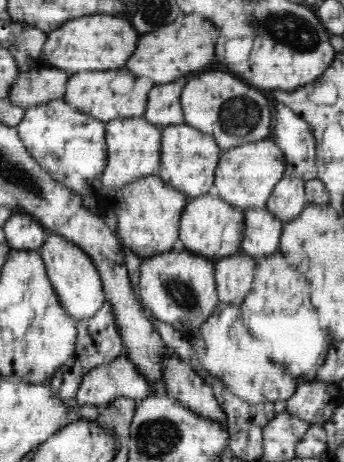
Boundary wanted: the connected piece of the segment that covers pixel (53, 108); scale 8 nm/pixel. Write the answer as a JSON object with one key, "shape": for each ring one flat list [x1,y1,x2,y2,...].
{"shape":[[62,97,47,105,25,110,16,131,31,157,59,181,77,194,95,196,100,191,102,175,106,166,106,122,72,108]]}

